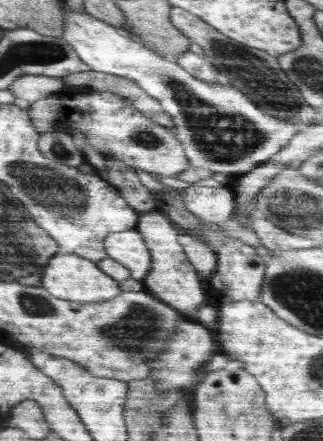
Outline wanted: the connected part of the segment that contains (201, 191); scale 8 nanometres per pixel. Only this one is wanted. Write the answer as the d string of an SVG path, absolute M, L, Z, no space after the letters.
M191 186L183 190L184 207L206 222L222 223L233 216L235 194L227 186Z

